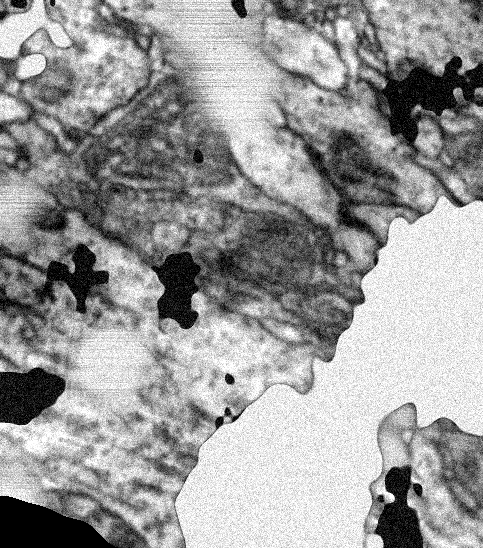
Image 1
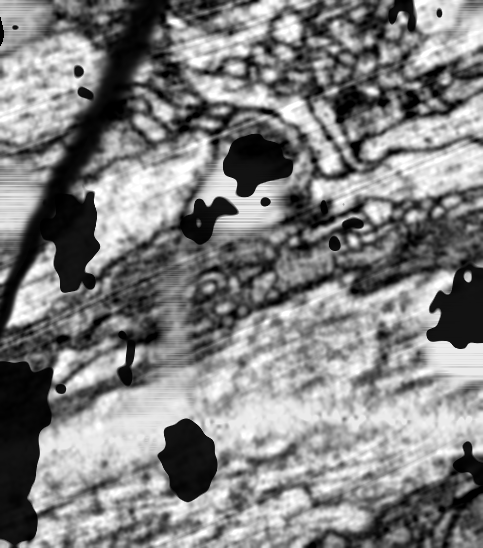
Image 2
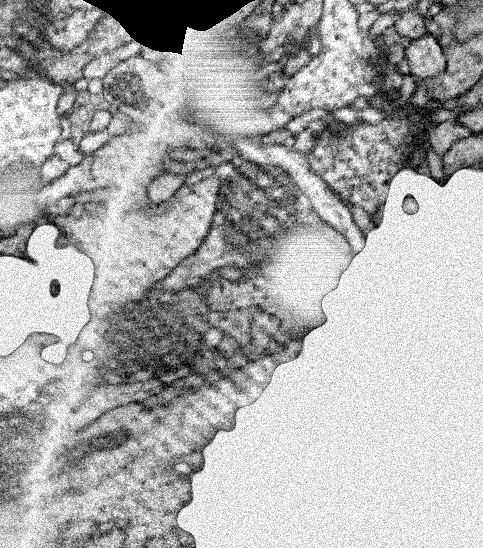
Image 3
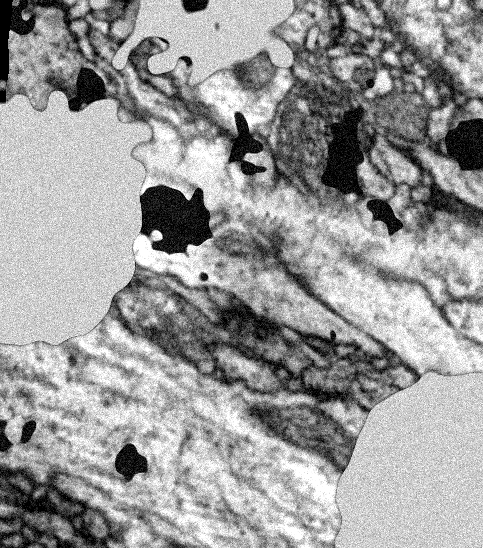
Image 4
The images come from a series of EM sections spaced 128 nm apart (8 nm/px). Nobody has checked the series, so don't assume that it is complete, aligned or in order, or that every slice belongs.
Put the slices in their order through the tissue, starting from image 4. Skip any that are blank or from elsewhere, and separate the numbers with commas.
4, 2, 3, 1

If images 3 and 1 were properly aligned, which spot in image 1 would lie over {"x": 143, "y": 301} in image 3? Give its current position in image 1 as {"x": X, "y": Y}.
{"x": 289, "y": 224}

